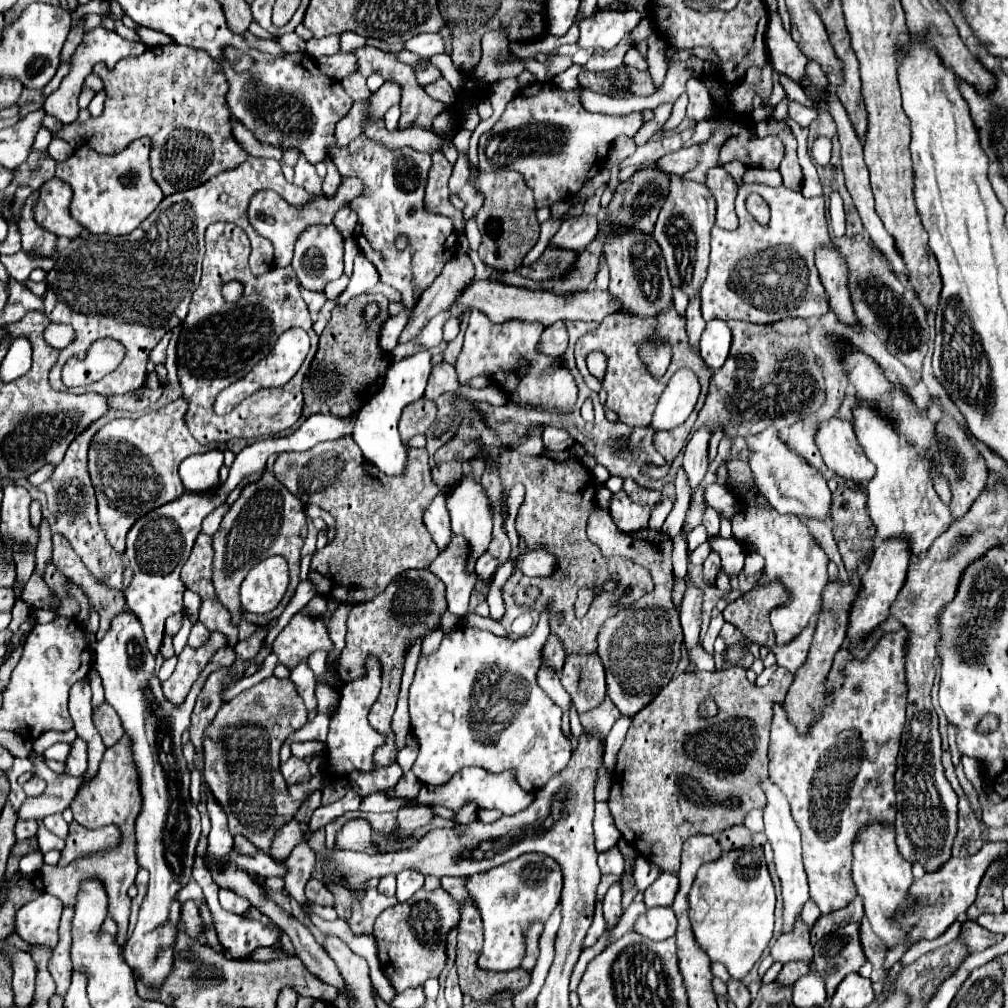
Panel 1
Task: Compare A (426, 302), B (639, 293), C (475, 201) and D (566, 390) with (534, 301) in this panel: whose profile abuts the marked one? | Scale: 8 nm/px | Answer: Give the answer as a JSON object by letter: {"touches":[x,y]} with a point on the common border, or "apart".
{"A":{"touches":[461,289]},"B":{"touches":[614,298]},"C":"apart","D":{"touches":[507,320]}}

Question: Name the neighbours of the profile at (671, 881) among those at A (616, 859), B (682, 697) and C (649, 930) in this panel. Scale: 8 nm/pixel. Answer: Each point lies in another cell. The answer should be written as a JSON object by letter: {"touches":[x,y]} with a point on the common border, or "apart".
{"A":"apart","B":{"touches":[668,872]},"C":{"touches":[659,906]}}

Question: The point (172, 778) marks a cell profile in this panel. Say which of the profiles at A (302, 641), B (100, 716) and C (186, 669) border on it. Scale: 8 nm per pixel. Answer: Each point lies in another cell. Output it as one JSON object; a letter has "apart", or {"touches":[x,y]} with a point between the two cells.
{"A":"apart","B":{"touches":[117,717]},"C":{"touches":[168,698]}}

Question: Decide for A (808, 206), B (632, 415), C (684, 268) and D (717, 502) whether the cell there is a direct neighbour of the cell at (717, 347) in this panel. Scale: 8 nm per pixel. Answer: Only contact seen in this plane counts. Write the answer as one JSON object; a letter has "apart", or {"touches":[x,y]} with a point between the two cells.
{"A":{"touches":[717,319]},"B":{"touches":[704,363]},"C":"apart","D":"apart"}

